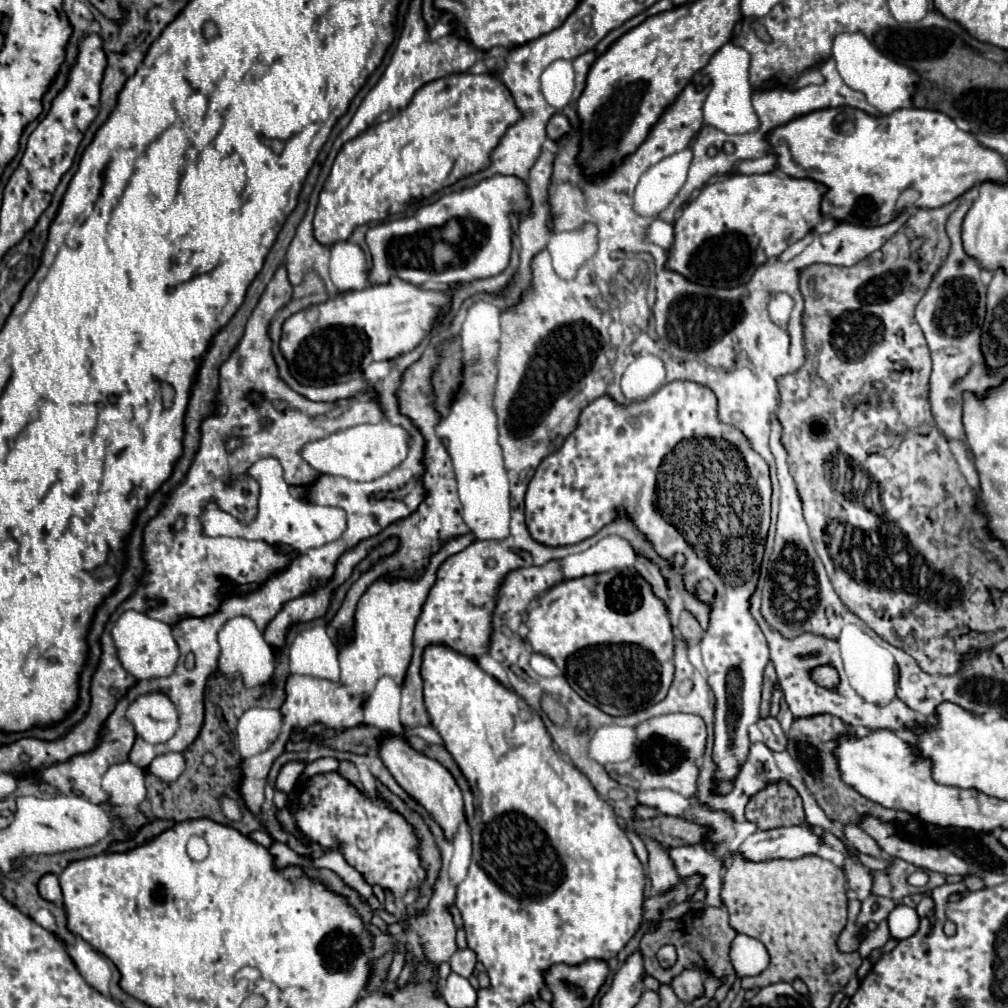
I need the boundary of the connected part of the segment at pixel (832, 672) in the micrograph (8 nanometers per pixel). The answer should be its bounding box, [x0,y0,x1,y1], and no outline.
[810,664,840,690]

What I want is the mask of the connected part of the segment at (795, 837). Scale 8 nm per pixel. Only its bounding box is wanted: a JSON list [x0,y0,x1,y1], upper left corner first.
[738,826,822,860]

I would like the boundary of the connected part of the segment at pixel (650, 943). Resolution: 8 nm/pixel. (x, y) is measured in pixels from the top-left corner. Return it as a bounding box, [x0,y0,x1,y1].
[638,908,736,1002]

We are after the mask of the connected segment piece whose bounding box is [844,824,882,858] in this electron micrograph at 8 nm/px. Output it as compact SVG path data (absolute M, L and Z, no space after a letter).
M846 824L844 834L846 834L846 840L850 840L856 850L870 854L870 856L876 856L876 858L882 858L882 850L878 848L878 844L866 832L862 832L856 824Z

